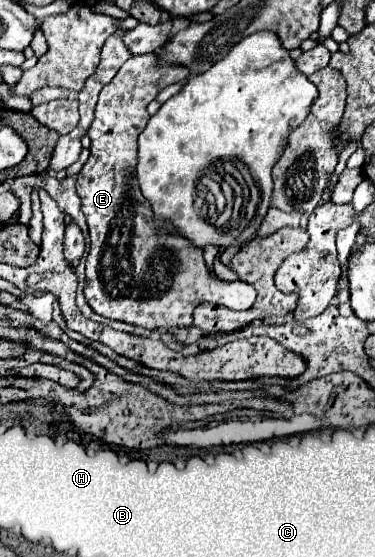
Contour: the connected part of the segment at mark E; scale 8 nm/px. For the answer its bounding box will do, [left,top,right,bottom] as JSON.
[76,53,256,329]

